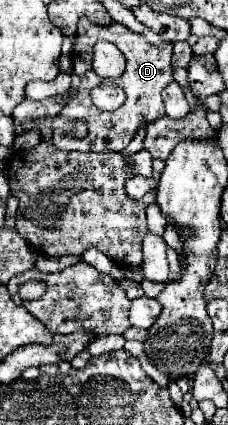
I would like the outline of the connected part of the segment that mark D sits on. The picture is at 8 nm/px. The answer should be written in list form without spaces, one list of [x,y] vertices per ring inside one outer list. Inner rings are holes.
[[[80,18],[76,42],[74,42],[74,50],[72,50],[72,64],[74,64],[74,72],[80,76],[80,88],[78,88],[78,94],[54,118],[54,124],[52,124],[54,146],[58,146],[60,150],[80,150],[80,152],[108,152],[108,150],[120,152],[120,150],[124,150],[140,126],[164,116],[164,104],[162,104],[160,92],[164,86],[168,86],[168,82],[174,80],[170,58],[172,58],[170,44],[156,48],[156,46],[148,44],[140,34],[130,32],[122,24],[114,22],[110,26],[96,26],[88,18]],[[96,40],[108,40],[108,42],[116,44],[116,48],[120,48],[120,52],[126,58],[126,72],[120,78],[110,80],[110,84],[122,86],[126,90],[126,102],[116,112],[100,112],[90,100],[90,90],[94,86],[100,86],[102,82],[106,82],[100,76],[96,76],[92,70],[92,52],[94,52]],[[74,122],[84,122],[88,126],[88,134],[84,138],[72,136]]]

